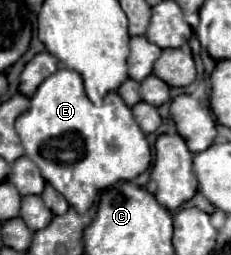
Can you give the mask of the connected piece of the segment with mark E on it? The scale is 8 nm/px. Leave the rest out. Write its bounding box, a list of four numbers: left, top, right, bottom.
[16,69,152,213]

